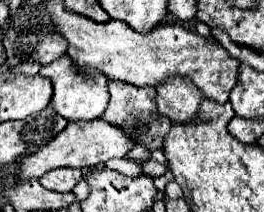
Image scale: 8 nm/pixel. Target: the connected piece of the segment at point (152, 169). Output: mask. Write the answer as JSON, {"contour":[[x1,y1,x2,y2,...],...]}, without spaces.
{"contour":[[148,159,148,161,142,163,142,171,146,175,150,175,150,177,160,177,160,175,166,173,166,165,162,165,162,163,154,161,154,159]]}

